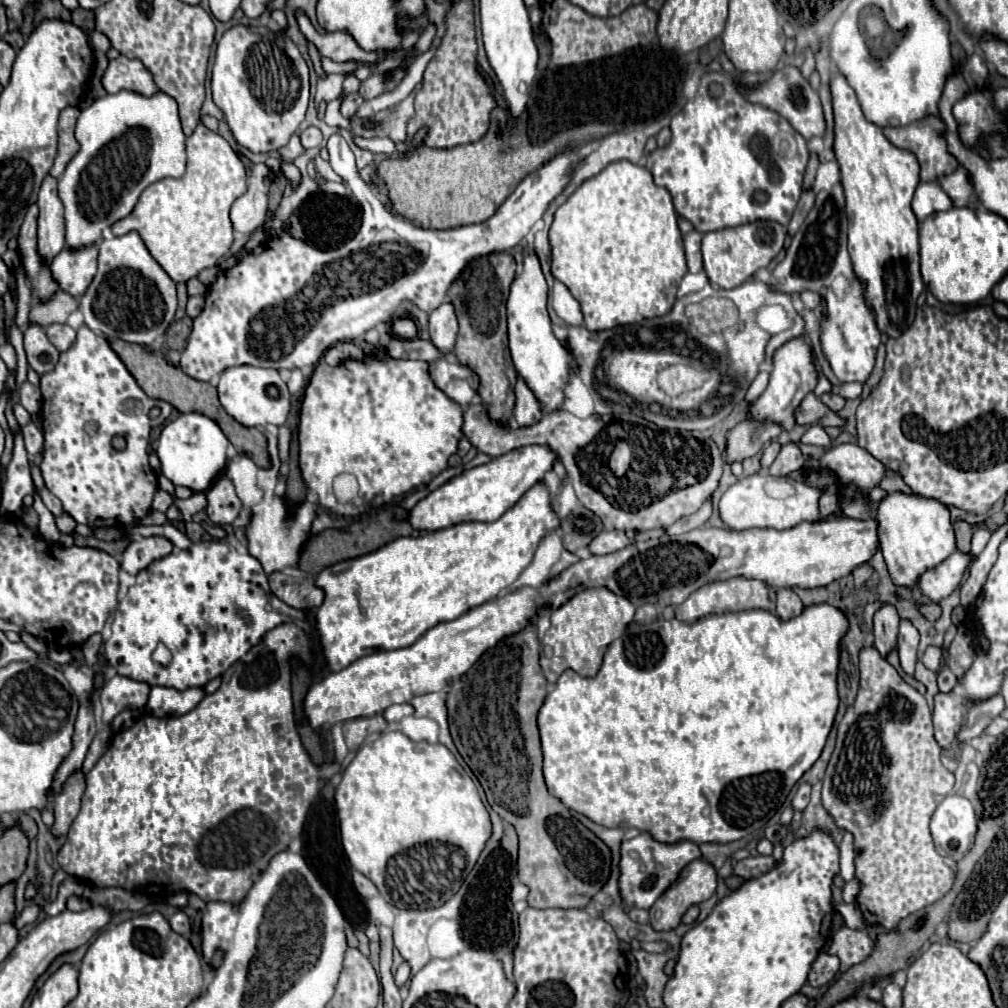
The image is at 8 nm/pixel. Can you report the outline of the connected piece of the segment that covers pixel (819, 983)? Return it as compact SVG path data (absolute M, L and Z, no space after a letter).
M819 953L819 957L815 959L815 963L811 967L809 983L813 987L823 987L835 979L837 971L839 971L839 959L829 953Z

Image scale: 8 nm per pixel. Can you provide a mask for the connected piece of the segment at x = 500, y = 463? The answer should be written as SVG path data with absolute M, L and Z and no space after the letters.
M527 445L521 449L513 449L501 457L491 459L487 465L479 465L463 471L453 477L433 493L429 493L423 501L419 501L411 513L409 523L421 531L437 531L461 521L495 521L509 507L513 507L525 491L545 479L545 473L553 469L557 461L557 453L545 445Z

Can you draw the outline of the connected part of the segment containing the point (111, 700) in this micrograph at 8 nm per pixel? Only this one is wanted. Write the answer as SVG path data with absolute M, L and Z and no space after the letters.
M113 675L111 679L107 679L99 689L103 723L109 725L111 719L127 707L133 707L133 709L145 707L149 689L151 689L149 685L141 681L133 681L129 677L121 677L121 675Z

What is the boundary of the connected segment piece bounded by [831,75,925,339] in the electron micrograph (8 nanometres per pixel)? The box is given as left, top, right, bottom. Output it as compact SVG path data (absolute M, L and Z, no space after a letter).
M843 75L831 79L831 95L835 113L835 155L847 197L849 255L857 279L865 283L865 301L875 313L879 331L895 339L913 325L917 297L925 289L919 273L919 225L911 211L911 199L919 185L919 163L911 151L891 145L881 127L865 119Z

